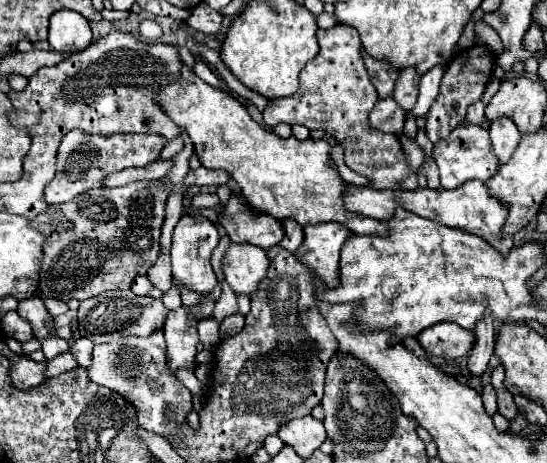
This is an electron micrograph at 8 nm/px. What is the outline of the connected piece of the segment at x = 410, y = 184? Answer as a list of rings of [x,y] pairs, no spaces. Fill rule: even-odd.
[[[336,24],[330,30],[318,30],[316,36],[318,36],[318,44],[320,44],[318,56],[312,58],[300,72],[300,88],[296,94],[286,96],[286,98],[274,98],[268,102],[268,106],[262,112],[266,126],[274,128],[276,124],[286,122],[286,124],[304,124],[310,130],[326,130],[344,146],[346,166],[352,168],[354,172],[366,176],[370,180],[372,188],[376,188],[376,190],[416,190],[418,174],[410,168],[398,136],[384,134],[380,130],[370,128],[368,114],[374,110],[378,94],[368,78],[368,72],[366,72],[362,56],[360,56],[362,44],[360,44],[356,28],[350,28],[346,24]]]

